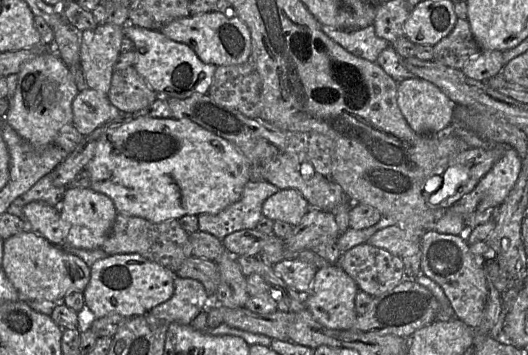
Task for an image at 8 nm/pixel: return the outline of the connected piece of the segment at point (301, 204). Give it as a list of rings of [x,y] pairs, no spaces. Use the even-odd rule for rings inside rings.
[[[280,189],[268,197],[262,206],[263,215],[273,221],[298,225],[309,211],[310,205],[296,189]]]

